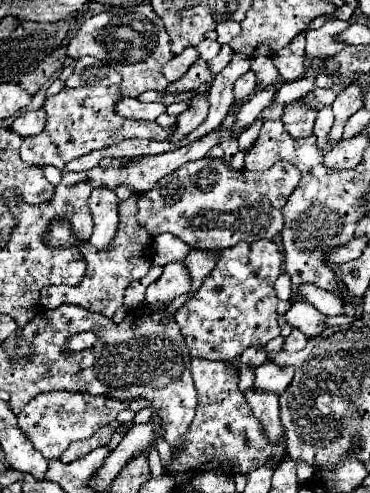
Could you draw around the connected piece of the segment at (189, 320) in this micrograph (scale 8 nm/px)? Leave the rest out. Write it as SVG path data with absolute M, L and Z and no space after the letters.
M273 240L237 242L219 254L217 266L205 278L197 294L193 294L175 314L191 358L235 362L249 346L265 346L281 334L277 324L277 296L269 294L269 284L275 284L281 274L283 254Z

